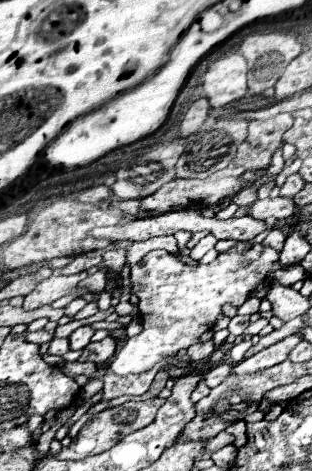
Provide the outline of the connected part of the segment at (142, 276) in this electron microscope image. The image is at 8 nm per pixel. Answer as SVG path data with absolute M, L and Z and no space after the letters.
M238 243L228 253L220 253L214 263L196 267L182 263L166 251L150 251L130 271L132 293L140 299L138 309L144 331L126 339L108 369L116 375L142 373L152 369L160 359L172 357L180 349L188 349L198 343L200 335L214 327L224 303L234 303L240 307L256 283L260 283L268 271L274 269L280 269L278 253L264 245L246 249L246 243Z

